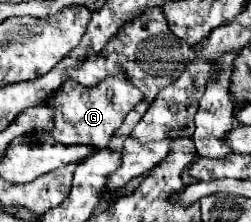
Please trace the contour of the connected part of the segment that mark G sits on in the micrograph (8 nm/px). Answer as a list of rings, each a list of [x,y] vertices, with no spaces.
[[[124,73],[108,75],[104,81],[100,81],[96,87],[82,87],[72,79],[64,81],[60,91],[48,99],[48,107],[54,111],[54,127],[50,131],[52,139],[58,143],[84,143],[92,145],[94,153],[104,149],[108,141],[114,137],[116,129],[122,125],[124,115],[140,101],[144,95],[140,95],[140,89],[130,85],[128,77]]]

